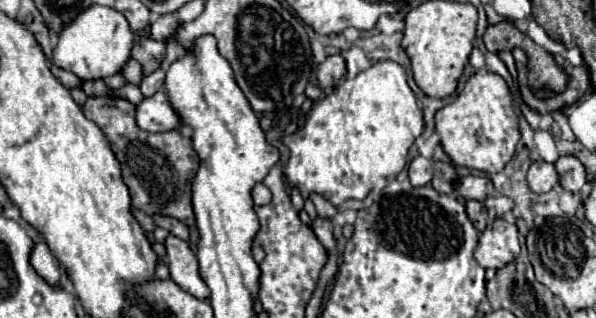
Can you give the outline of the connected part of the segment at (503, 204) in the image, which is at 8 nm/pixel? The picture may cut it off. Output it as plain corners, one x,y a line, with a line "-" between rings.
507,196
488,197
483,205
487,210
488,223
492,223
497,218
503,218
513,208
513,200

